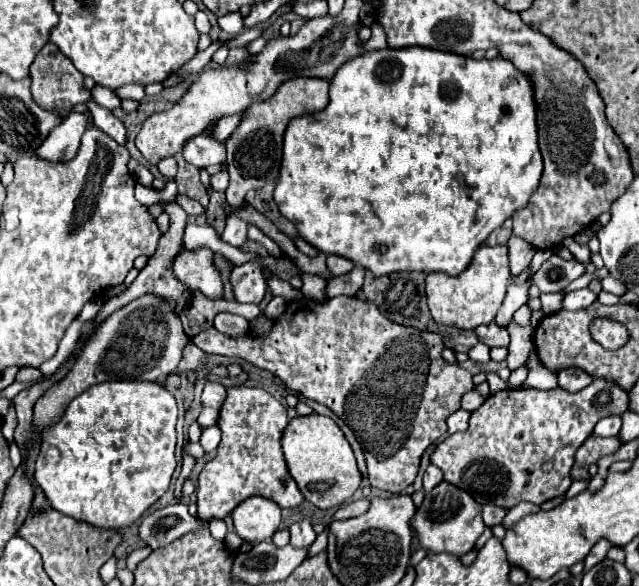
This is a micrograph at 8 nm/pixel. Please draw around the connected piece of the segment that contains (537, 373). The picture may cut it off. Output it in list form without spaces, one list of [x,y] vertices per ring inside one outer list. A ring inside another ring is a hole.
[[[530,353],[528,365],[530,365],[530,373],[528,373],[527,379],[522,387],[531,387],[534,389],[554,389],[554,387],[558,387],[556,373],[548,371],[542,363],[538,363],[536,353]]]

